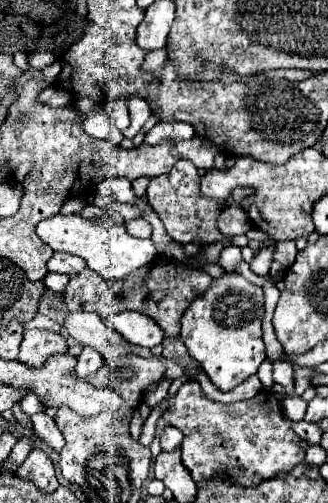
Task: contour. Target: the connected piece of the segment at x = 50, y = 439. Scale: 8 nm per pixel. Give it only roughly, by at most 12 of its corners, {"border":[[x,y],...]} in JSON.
{"border":[[46,413],[30,417],[34,431],[50,447],[60,451],[62,433]]}

